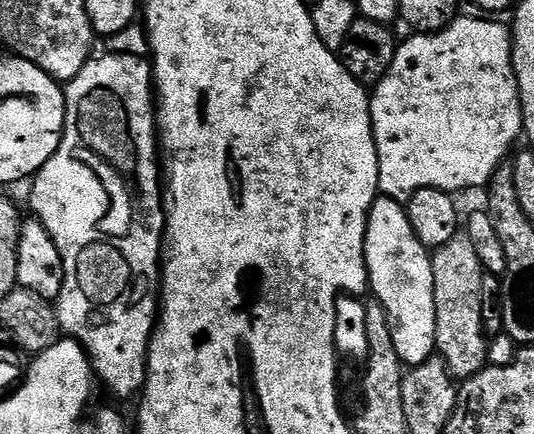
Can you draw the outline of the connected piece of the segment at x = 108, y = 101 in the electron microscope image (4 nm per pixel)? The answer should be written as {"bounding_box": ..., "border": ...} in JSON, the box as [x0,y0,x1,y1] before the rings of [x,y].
{"bounding_box":[31,53,167,397],"border":[[[107,53],[104,57],[99,55],[92,56],[91,60],[85,63],[85,67],[81,67],[81,71],[71,81],[66,82],[65,96],[67,98],[67,122],[63,125],[63,138],[57,147],[57,151],[52,155],[33,178],[35,186],[31,189],[31,205],[35,208],[34,213],[38,220],[47,226],[51,237],[57,243],[57,251],[63,260],[63,292],[57,298],[57,312],[59,314],[59,328],[70,340],[78,341],[84,349],[87,350],[88,357],[91,358],[91,368],[94,369],[96,378],[100,382],[107,384],[107,389],[111,393],[116,393],[119,397],[131,397],[140,392],[143,384],[147,381],[147,353],[151,350],[151,341],[155,332],[157,318],[161,312],[161,258],[165,252],[165,234],[167,232],[167,214],[165,212],[165,189],[161,184],[161,145],[157,140],[157,94],[153,84],[153,65],[146,56],[138,57],[135,53]]]}

